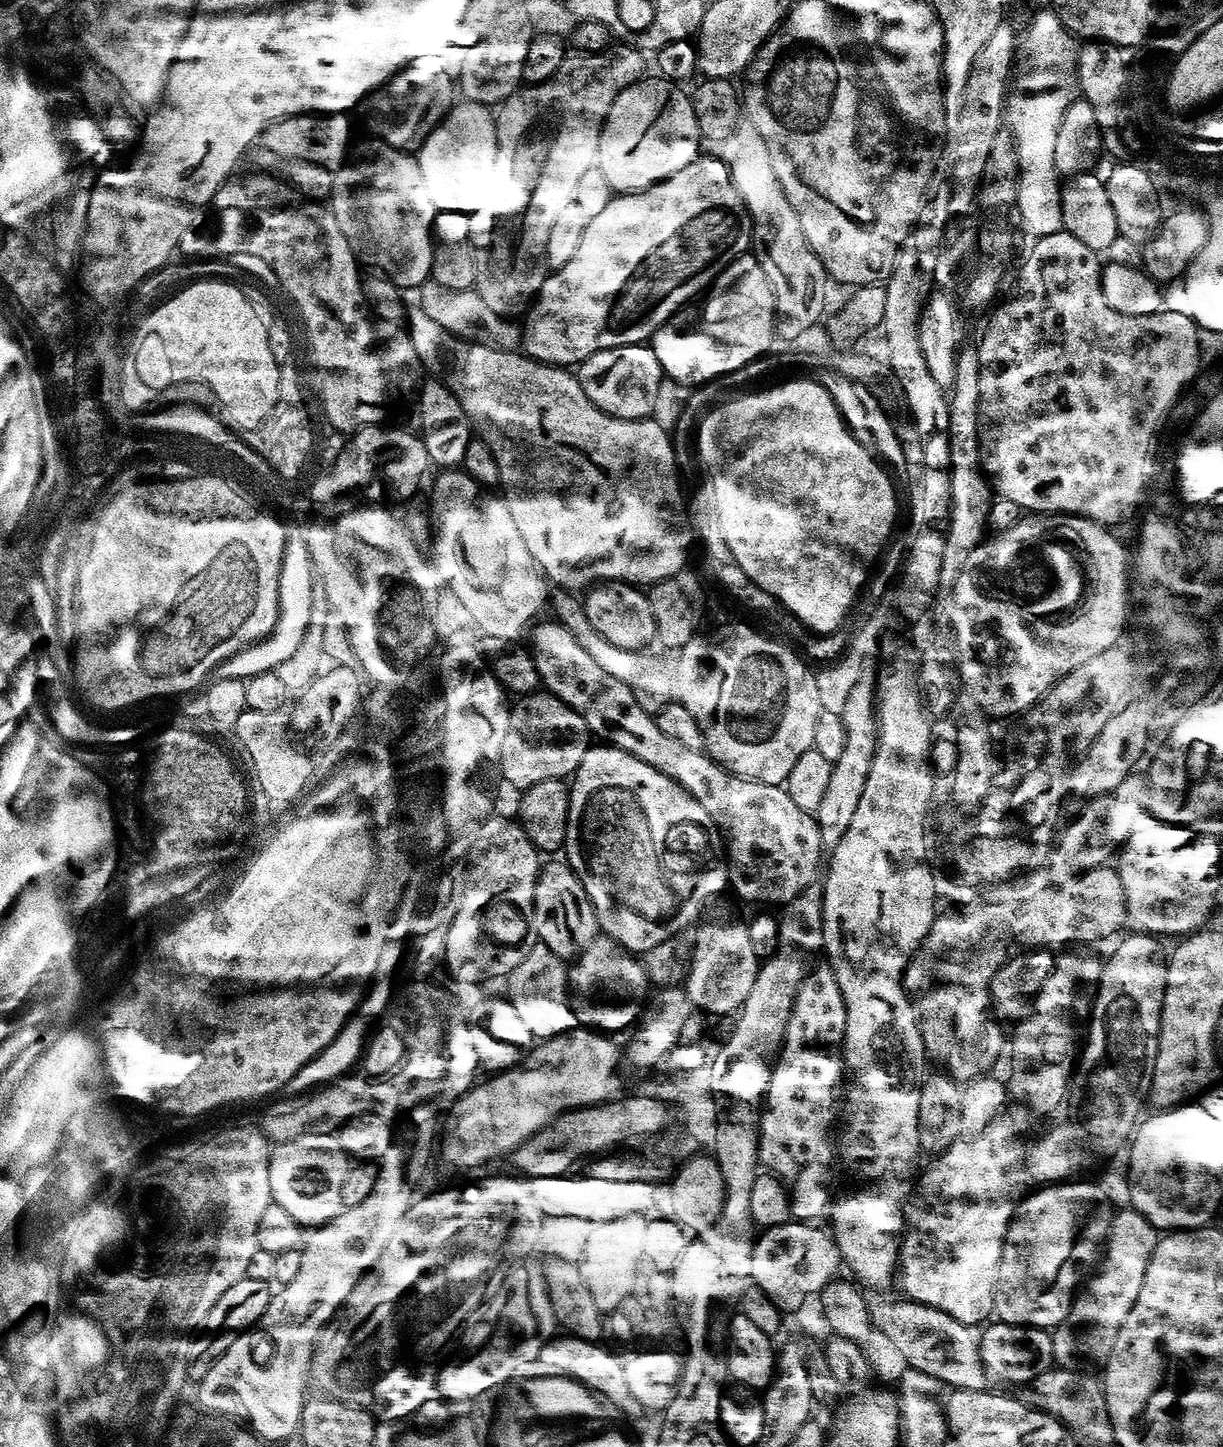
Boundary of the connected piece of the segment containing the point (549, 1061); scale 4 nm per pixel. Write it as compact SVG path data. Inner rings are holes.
M577 1026L568 1029L567 1032L557 1036L549 1036L541 1039L533 1047L532 1051L524 1057L523 1064L517 1064L516 1067L507 1069L502 1072L489 1075L488 1080L481 1079L479 1083L468 1089L467 1092L455 1097L452 1108L452 1125L448 1128L448 1137L444 1140L444 1160L452 1168L476 1168L479 1164L488 1164L491 1160L496 1160L499 1156L507 1157L522 1142L526 1142L538 1130L542 1130L549 1122L556 1119L564 1112L569 1112L575 1108L589 1108L591 1104L603 1104L605 1100L611 1100L617 1095L620 1088L620 1060L622 1064L622 1048L615 1044L611 1035L605 1034L599 1030L593 1030L587 1026Z

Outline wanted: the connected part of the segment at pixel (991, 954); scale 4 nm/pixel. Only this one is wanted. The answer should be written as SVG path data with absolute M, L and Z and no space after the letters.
M987 948L973 951L971 953L973 956L969 960L945 959L943 961L945 964L941 968L939 965L938 968L939 979L941 976L945 984L937 983L927 989L918 1000L920 1033L927 1059L937 1060L944 1067L941 1069L957 1082L975 1080L981 1074L991 1073L995 1069L992 1067L995 1066L996 1059L1006 1052L1006 1032L1004 1036L1003 1030L1000 1029L1001 1021L990 1011L990 985L994 974L1000 969L1002 956L999 956L994 949Z

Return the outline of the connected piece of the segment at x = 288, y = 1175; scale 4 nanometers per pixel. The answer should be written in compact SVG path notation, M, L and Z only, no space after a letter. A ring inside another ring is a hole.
M302 1134L272 1148L270 1158L270 1194L272 1203L282 1206L290 1218L301 1226L319 1226L330 1222L344 1207L342 1186L350 1158L342 1150L335 1134Z

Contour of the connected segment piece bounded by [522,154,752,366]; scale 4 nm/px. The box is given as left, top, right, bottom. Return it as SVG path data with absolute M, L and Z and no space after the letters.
M701 154L696 157L694 162L690 162L690 166L678 170L678 174L670 174L670 178L666 178L646 190L613 195L610 206L606 206L601 212L594 214L592 220L589 220L586 234L582 234L582 243L578 245L574 258L570 258L570 262L566 262L566 266L557 268L545 276L540 291L536 293L527 309L527 312L529 311L528 321L523 321L522 324L523 351L532 359L542 361L543 364L579 366L586 358L590 358L590 354L594 354L598 350L626 346L627 344L643 344L675 312L679 312L681 308L685 307L691 301L688 300L691 296L698 295L697 297L699 297L731 260L745 255L749 251L751 243L752 219L748 213L748 207L742 200L742 194L738 192L738 186L734 186L734 182L730 178L730 170L724 165L719 155Z

